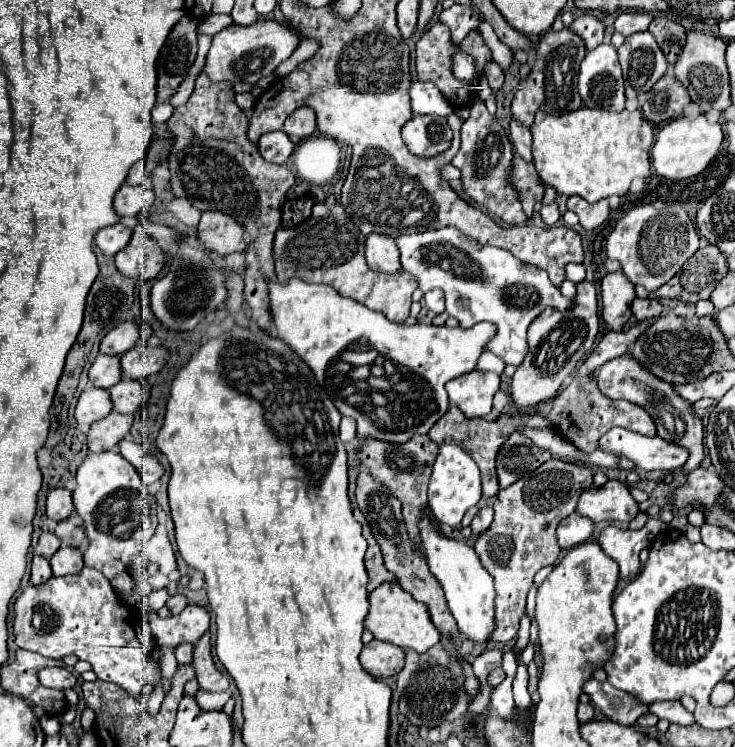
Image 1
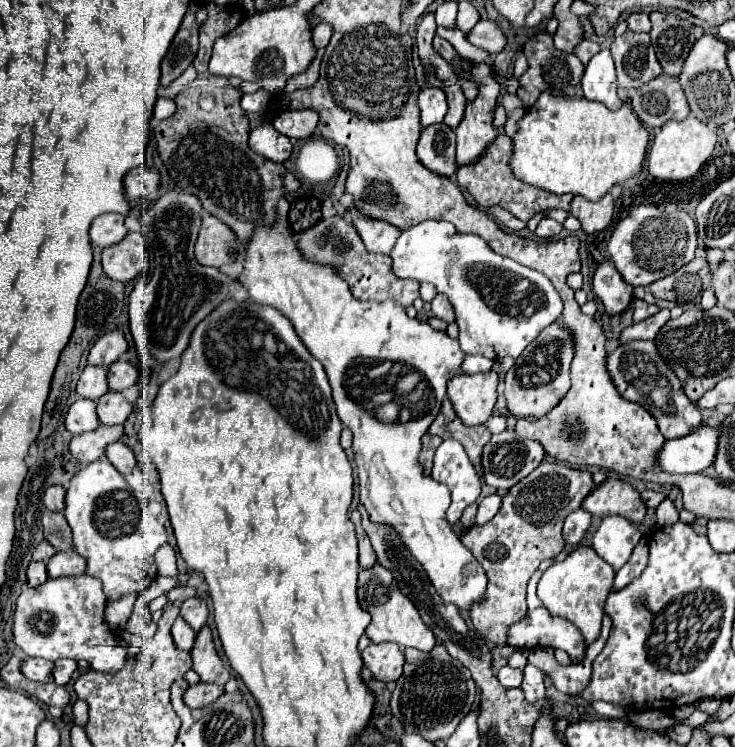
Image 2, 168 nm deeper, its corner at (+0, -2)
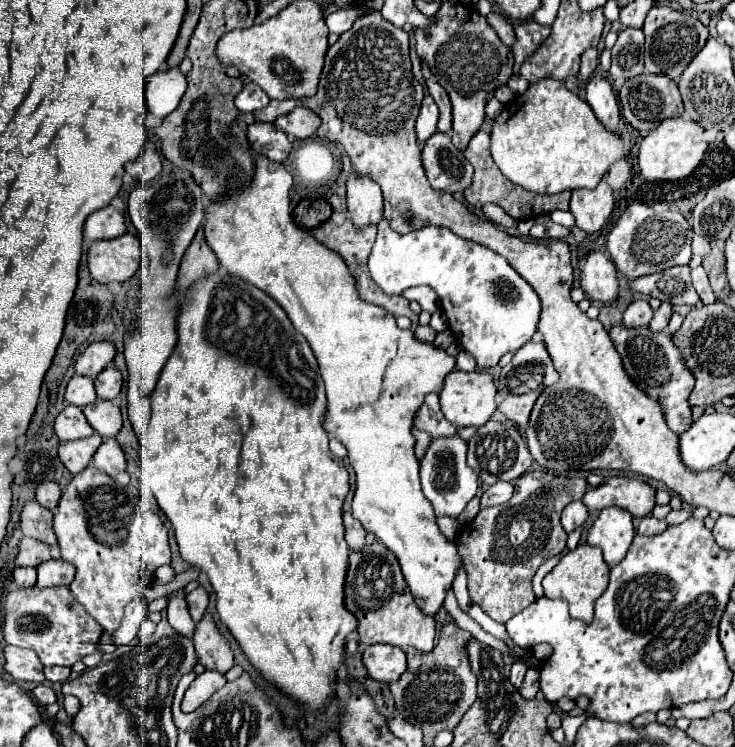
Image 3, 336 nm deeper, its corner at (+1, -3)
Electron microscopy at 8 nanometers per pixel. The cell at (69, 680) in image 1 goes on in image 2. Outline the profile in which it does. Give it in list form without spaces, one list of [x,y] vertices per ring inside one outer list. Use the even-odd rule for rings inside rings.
[[[27,657],[21,663],[21,673],[31,681],[41,681],[41,683],[53,681],[51,669],[53,669],[53,663],[41,657]]]

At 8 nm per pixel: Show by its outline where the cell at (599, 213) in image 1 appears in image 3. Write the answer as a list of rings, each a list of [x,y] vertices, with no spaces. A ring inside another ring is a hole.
[[[606,178],[594,190],[572,192],[570,212],[576,218],[576,226],[588,234],[598,232],[614,210],[614,192]]]

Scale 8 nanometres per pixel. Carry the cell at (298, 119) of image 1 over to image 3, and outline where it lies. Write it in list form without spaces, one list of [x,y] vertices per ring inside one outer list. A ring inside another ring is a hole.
[[[296,106],[292,112],[278,116],[274,120],[274,126],[284,130],[292,140],[306,140],[316,136],[316,130],[320,126],[320,118],[302,106]]]

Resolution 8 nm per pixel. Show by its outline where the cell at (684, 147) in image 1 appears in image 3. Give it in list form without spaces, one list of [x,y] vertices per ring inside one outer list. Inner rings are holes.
[[[670,118],[664,120],[658,128],[654,128],[640,144],[638,150],[638,166],[642,176],[648,181],[682,180],[692,174],[696,164],[704,158],[708,150],[708,142],[704,140],[704,128],[690,118]]]

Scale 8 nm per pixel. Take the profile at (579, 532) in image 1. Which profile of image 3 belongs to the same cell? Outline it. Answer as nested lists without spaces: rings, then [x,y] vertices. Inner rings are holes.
[[[580,500],[568,504],[568,506],[564,508],[564,512],[562,512],[562,526],[564,526],[564,530],[566,530],[568,534],[570,534],[572,530],[576,530],[578,526],[582,526],[586,520],[588,520],[588,510],[586,510],[586,506],[584,506]]]

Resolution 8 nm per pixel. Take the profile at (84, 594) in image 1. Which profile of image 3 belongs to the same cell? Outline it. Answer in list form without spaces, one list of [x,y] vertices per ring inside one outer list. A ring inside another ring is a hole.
[[[52,586],[52,588],[20,588],[8,594],[6,598],[6,618],[4,618],[4,638],[8,644],[30,648],[38,654],[44,666],[72,666],[88,654],[100,652],[98,644],[102,634],[100,624],[82,608],[82,604],[72,596],[68,586]]]

